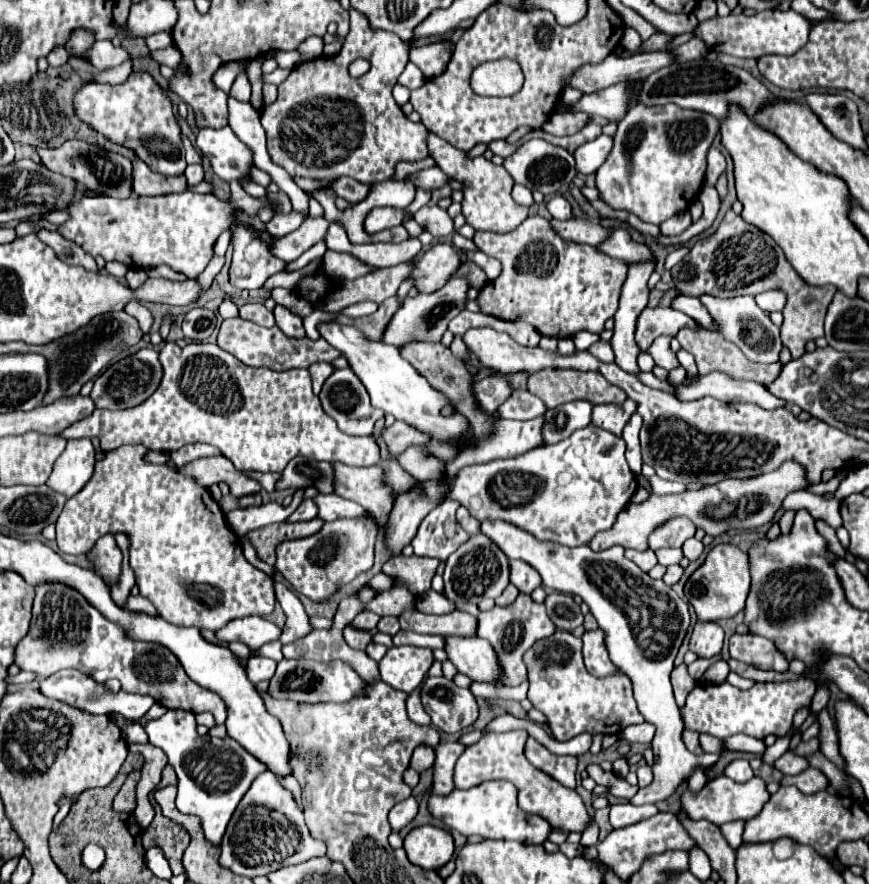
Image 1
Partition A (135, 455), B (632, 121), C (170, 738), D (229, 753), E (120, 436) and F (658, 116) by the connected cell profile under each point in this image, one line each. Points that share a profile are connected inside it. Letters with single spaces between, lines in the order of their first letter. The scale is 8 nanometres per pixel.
A
B F
C D
E

